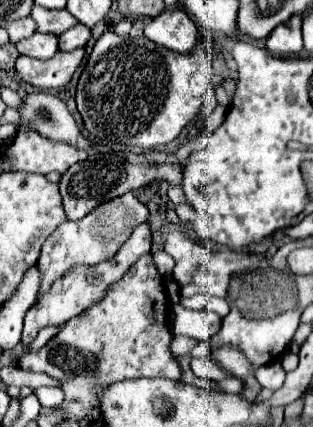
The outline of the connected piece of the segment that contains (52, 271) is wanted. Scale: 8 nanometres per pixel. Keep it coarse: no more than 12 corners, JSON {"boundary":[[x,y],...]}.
{"boundary":[[134,194],[66,220],[38,260],[42,298],[72,266],[112,260],[148,208]]}

